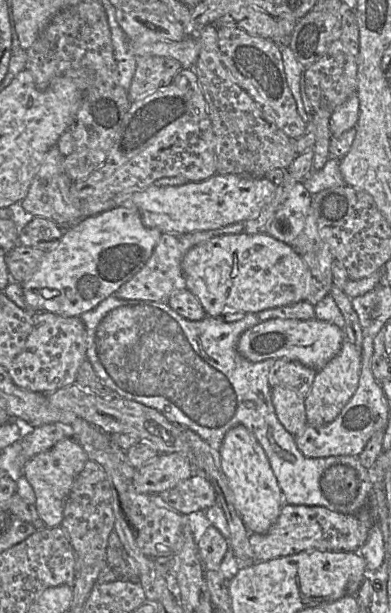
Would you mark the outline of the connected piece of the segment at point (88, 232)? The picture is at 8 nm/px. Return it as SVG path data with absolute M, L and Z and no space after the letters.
M116 206L96 215L87 216L66 228L59 243L46 251L33 275L22 283L27 308L32 312L51 312L62 316L80 317L107 297L114 295L151 257L162 232L147 227L134 208Z

